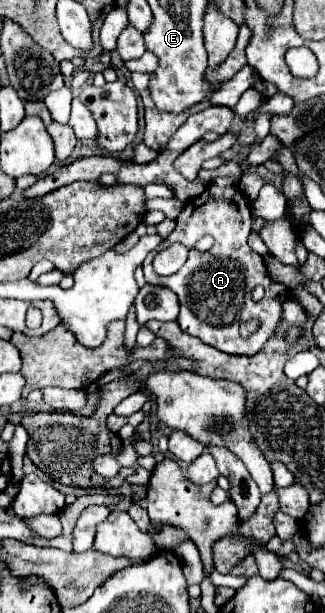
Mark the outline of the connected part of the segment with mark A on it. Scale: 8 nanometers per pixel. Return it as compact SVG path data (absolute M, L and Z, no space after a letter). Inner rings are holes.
M210 182L200 196L186 202L186 206L176 218L174 232L166 238L166 242L178 240L190 248L186 264L172 276L158 276L152 270L152 258L156 250L150 252L144 260L146 282L166 286L178 294L180 328L186 334L196 336L202 342L226 354L252 356L254 352L260 352L262 346L268 342L268 338L274 336L282 320L282 304L288 300L288 288L272 280L262 256L248 246L250 230L252 230L252 202L240 192L238 186L220 188L218 184ZM202 236L214 238L214 246L208 252L194 250L194 244ZM256 286L262 286L266 290L266 296L260 302L252 300L252 290ZM252 318L260 320L260 328L250 338L240 338L238 326Z

